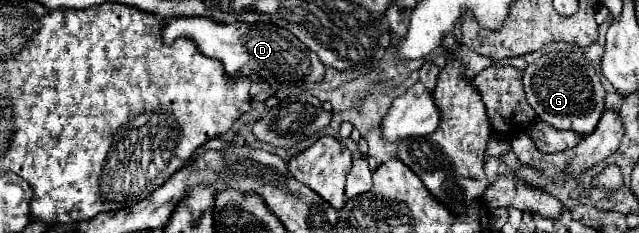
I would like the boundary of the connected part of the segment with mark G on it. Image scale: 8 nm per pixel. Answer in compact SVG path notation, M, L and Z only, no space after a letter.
M548 45L542 57L528 63L528 67L524 69L522 83L526 99L536 111L536 115L556 129L570 129L580 135L590 135L606 109L606 91L600 73L588 61L588 51L580 45Z

